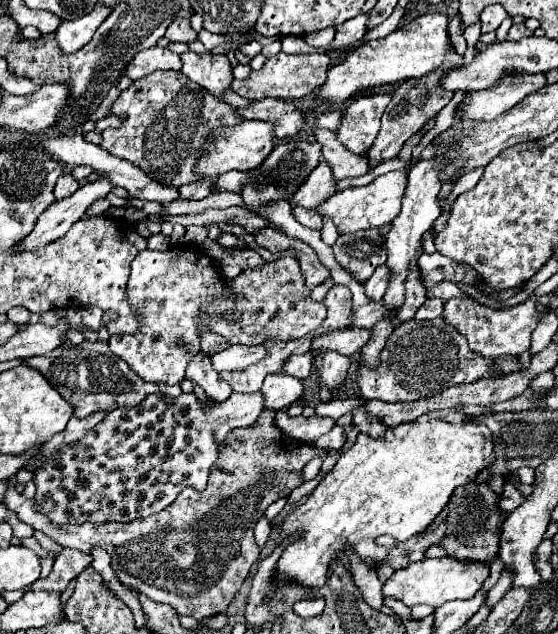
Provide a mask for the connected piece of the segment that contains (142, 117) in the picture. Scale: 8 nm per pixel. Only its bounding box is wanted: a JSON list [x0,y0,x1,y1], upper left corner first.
[101,70,243,188]

